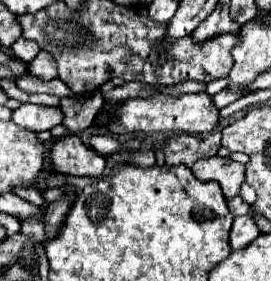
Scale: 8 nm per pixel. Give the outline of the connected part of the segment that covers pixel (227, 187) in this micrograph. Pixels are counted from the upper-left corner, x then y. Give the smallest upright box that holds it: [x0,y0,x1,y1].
[192,155,246,199]

